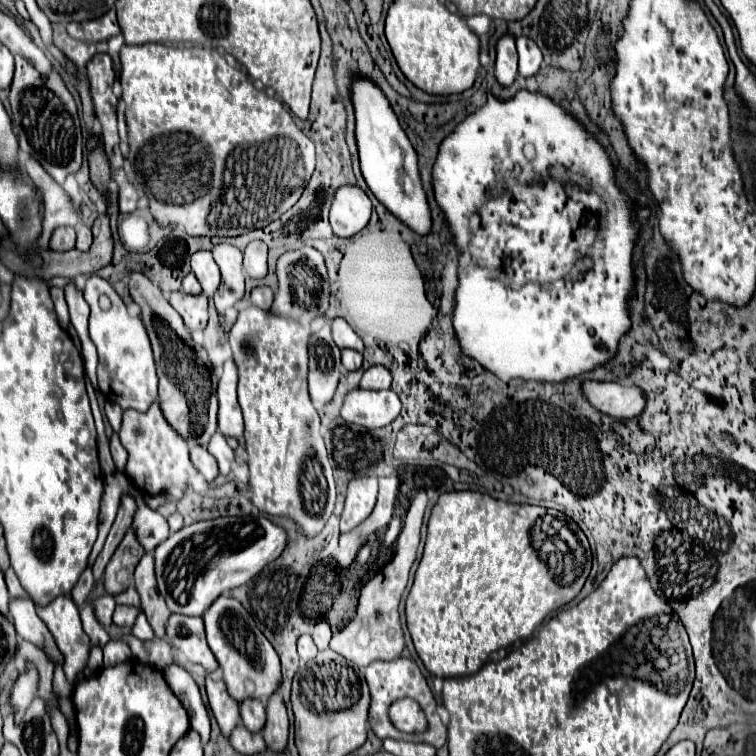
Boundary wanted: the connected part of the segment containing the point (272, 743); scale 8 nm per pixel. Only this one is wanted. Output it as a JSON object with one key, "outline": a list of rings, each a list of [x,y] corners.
{"outline":[[[275,692],[275,696],[267,700],[267,722],[265,722],[265,728],[261,734],[265,738],[265,744],[271,750],[281,752],[287,746],[289,720],[287,720],[285,702],[279,692]]]}

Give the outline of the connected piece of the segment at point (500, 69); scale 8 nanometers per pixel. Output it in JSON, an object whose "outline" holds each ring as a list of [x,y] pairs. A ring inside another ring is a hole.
{"outline":[[[505,34],[497,42],[497,62],[495,62],[495,78],[501,86],[511,86],[517,76],[517,48],[515,36]]]}

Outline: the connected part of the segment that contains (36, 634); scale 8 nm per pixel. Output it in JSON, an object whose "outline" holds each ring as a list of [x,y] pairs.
{"outline":[[[11,598],[9,616],[11,616],[13,626],[17,630],[17,636],[45,648],[47,654],[53,656],[55,662],[63,662],[63,658],[53,642],[53,636],[49,634],[45,622],[37,616],[35,604],[29,598]]]}

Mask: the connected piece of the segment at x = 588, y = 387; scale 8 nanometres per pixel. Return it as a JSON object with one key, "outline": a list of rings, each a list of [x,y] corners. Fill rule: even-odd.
{"outline":[[[585,382],[583,384],[583,390],[585,390],[585,396],[587,400],[599,410],[599,412],[605,412],[613,418],[637,418],[643,410],[645,410],[645,392],[641,392],[641,388],[637,388],[635,384],[617,384],[617,382]]]}

